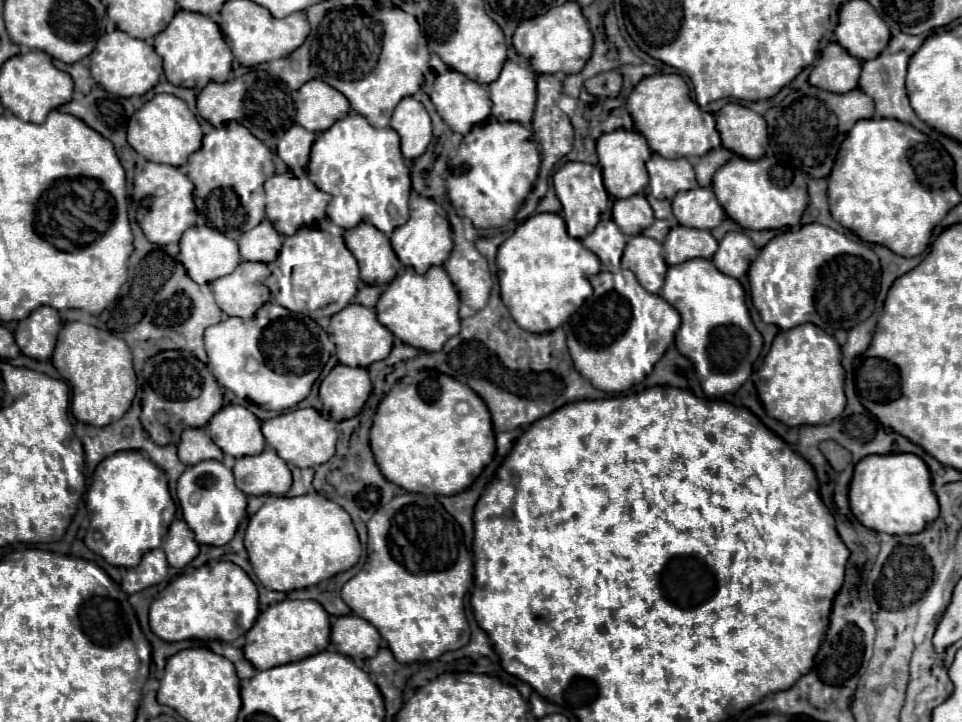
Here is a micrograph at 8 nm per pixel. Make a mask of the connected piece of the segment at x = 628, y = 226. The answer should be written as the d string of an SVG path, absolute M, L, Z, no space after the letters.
M636 194L636 196L624 198L624 200L616 200L612 218L624 234L634 236L634 234L640 234L642 230L646 230L654 222L654 212L652 212L648 200L644 198L644 194Z

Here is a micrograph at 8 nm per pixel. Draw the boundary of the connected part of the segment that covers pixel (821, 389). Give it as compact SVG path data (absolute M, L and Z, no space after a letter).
M804 324L778 332L758 372L758 396L768 416L786 426L827 425L838 418L846 406L845 372L840 358L838 342L818 326Z

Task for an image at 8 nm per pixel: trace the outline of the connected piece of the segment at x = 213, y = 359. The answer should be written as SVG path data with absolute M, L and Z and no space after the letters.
M255 315L242 320L242 318L226 318L214 326L208 326L204 332L204 346L208 356L207 366L216 378L220 386L232 390L238 398L250 400L254 404L266 410L284 411L294 408L298 402L302 402L314 384L314 380L320 376L325 364L335 351L335 345L331 342L320 342L321 363L303 374L276 374L266 362L265 357L260 356L259 340L266 324L257 322Z

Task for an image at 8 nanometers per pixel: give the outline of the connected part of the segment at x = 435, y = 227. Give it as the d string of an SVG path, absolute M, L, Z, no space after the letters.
M414 190L410 194L410 220L404 226L398 226L390 240L392 240L392 248L398 260L404 266L412 266L418 274L424 274L430 266L444 264L454 246L446 210L440 204L432 202L430 198L420 196Z

